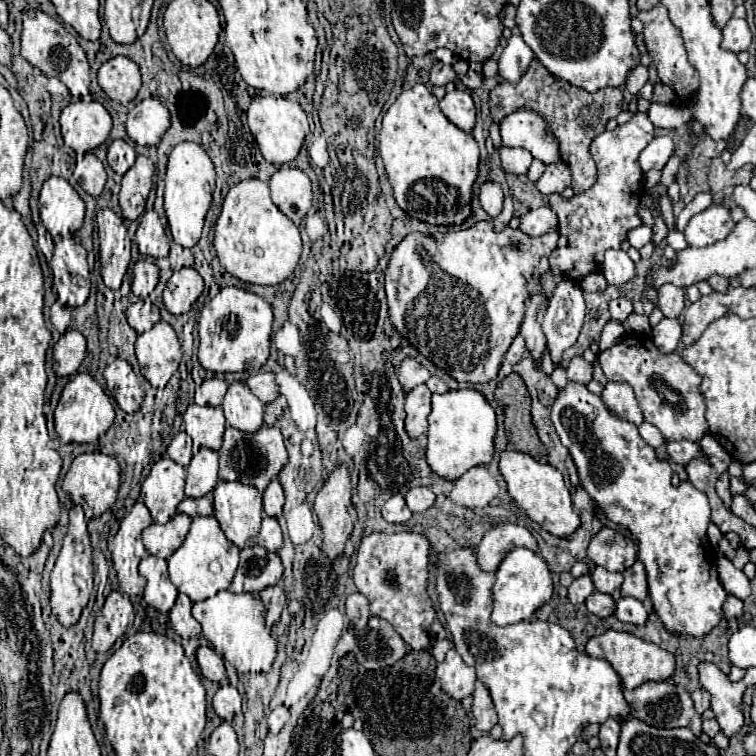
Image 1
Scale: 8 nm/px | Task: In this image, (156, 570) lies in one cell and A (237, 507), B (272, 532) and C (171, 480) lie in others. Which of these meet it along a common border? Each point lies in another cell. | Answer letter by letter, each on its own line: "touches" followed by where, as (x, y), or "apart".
A: apart
B: apart
C: apart

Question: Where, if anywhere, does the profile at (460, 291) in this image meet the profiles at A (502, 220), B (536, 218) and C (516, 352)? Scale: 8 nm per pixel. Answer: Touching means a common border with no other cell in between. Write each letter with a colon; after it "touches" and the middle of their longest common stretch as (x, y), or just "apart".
A: touches (496, 230)
B: touches (535, 237)
C: touches (509, 346)

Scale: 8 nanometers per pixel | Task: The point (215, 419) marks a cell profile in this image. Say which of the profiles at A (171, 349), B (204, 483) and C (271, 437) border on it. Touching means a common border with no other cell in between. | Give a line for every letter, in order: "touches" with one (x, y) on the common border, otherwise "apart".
A: apart
B: touches (207, 448)
C: touches (222, 438)

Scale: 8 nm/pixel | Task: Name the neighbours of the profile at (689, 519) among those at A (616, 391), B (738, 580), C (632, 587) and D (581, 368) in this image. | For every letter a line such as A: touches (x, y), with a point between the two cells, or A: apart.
A: touches (616, 414)
B: touches (718, 577)
C: touches (646, 577)
D: touches (577, 382)

